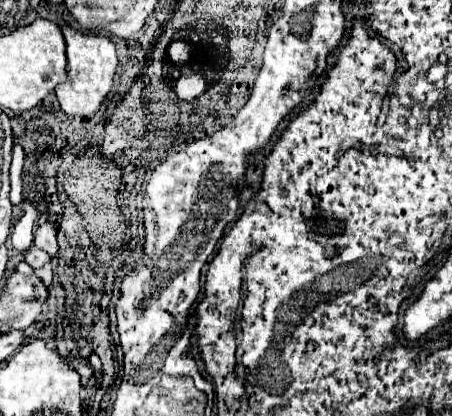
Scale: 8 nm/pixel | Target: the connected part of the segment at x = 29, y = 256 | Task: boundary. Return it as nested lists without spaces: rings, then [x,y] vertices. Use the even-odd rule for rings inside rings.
[[[31,246],[29,250],[25,250],[23,256],[25,256],[25,262],[27,262],[31,268],[41,268],[45,262],[51,260],[49,254],[45,254],[43,250],[39,250],[39,248],[35,248],[35,246]]]

